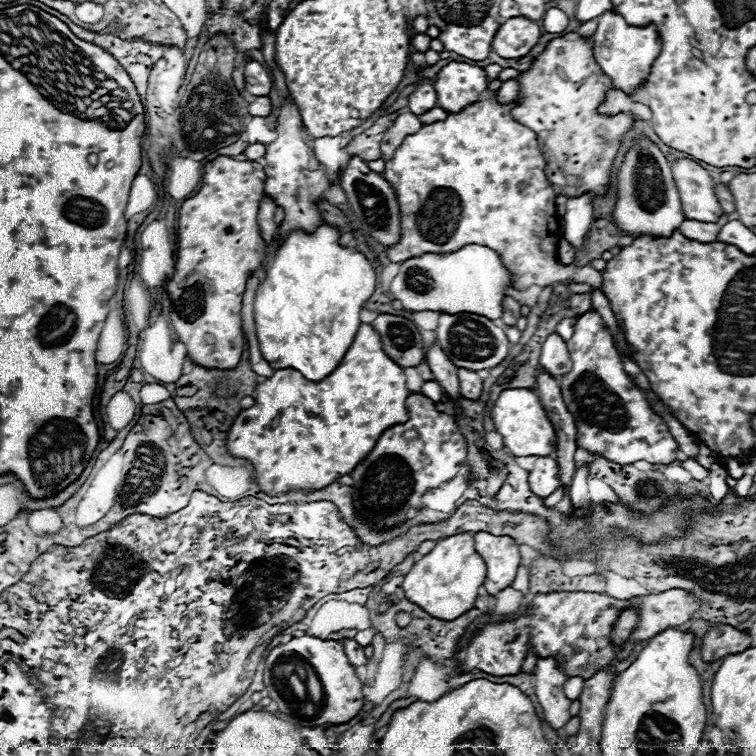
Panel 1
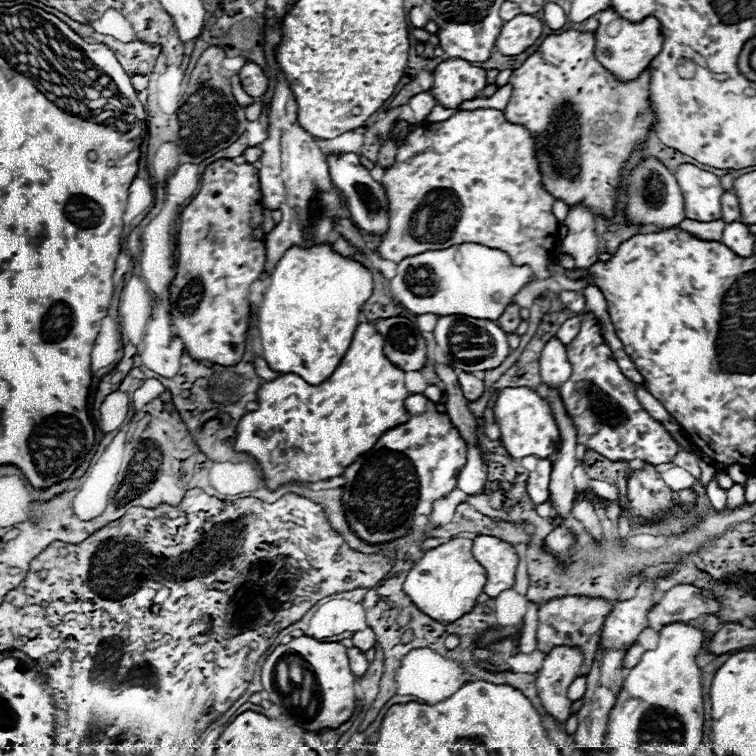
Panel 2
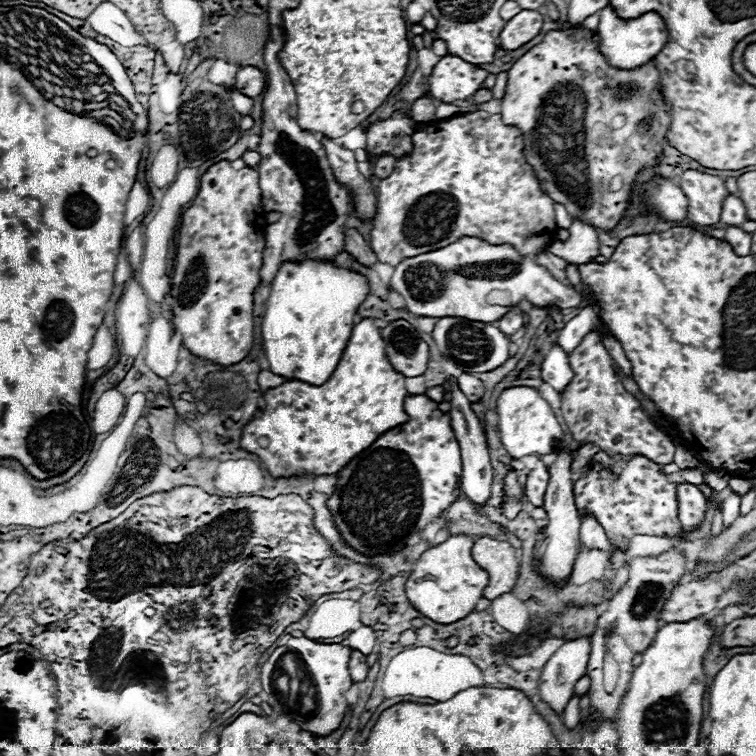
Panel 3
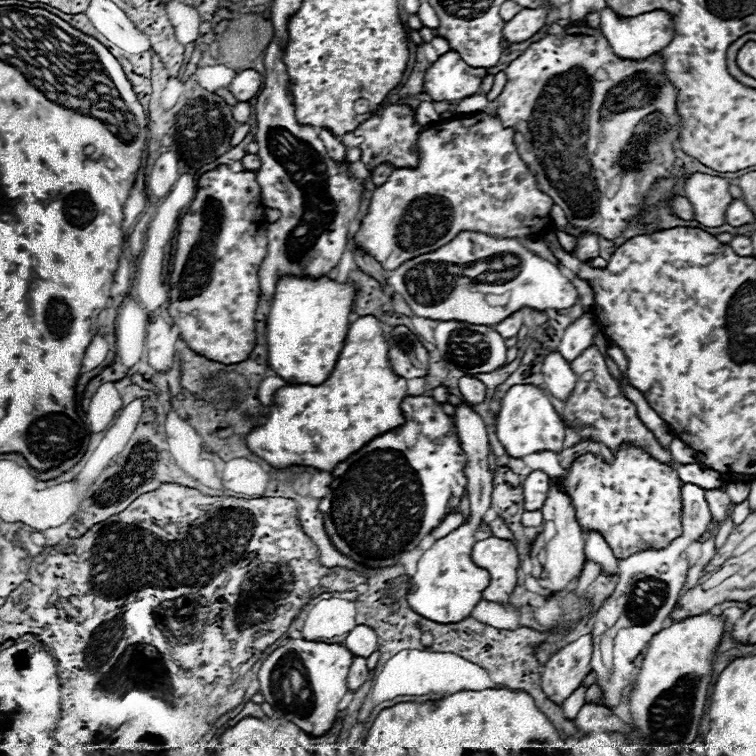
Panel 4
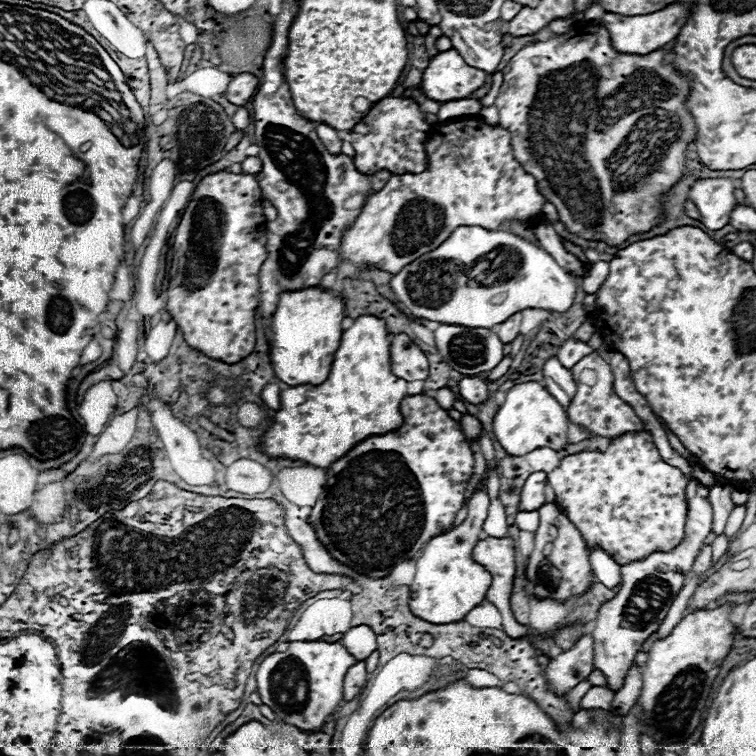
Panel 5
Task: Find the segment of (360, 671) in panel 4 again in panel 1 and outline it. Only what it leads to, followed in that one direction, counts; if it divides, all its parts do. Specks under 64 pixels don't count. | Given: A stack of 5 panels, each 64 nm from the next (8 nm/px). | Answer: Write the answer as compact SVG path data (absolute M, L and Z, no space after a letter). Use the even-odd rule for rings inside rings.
M346 640L346 642L344 642L344 652L346 652L346 656L348 656L348 660L350 660L350 664L352 664L354 668L358 668L358 666L362 666L362 664L368 662L366 656L364 656L362 646L358 646L354 640Z

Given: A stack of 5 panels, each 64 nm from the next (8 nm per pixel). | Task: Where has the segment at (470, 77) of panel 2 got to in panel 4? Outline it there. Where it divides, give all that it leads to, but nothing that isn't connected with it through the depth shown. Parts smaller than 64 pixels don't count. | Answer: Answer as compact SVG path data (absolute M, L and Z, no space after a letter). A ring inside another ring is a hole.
M446 52L442 54L424 74L424 92L436 100L436 102L454 102L454 100L462 100L464 96L472 96L472 92L478 92L482 78L488 72L484 68L472 68L468 66L458 52Z

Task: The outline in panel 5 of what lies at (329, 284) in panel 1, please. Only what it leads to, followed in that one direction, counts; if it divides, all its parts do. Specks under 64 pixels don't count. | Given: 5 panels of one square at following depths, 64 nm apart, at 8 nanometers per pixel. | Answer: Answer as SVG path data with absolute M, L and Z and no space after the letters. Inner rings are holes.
M318 286L298 292L284 292L280 296L280 304L272 316L272 342L270 342L270 360L278 380L282 380L288 386L300 386L300 384L316 386L328 378L334 362L334 354L342 338L342 330L340 330L340 324L344 320L342 312L344 312L342 298L332 298L330 292L322 292Z

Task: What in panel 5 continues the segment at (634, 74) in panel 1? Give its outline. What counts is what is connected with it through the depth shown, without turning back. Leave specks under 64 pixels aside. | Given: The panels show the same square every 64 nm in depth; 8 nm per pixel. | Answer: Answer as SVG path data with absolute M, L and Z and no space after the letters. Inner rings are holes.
M676 2L676 4L670 4L668 8L662 8L652 14L642 14L642 16L620 16L620 14L606 12L602 16L600 24L604 24L608 28L608 32L612 36L612 44L618 52L648 54L652 50L662 48L670 40L674 40L680 34L680 28L688 22L688 14L692 14L692 2L684 2L684 4Z

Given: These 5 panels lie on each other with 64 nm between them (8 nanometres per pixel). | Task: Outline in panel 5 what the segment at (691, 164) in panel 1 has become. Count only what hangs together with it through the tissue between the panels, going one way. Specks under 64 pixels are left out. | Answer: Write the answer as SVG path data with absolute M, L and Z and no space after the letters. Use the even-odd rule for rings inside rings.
M700 178L690 188L690 200L698 206L706 228L720 230L728 224L730 212L738 206L734 190L732 178Z

